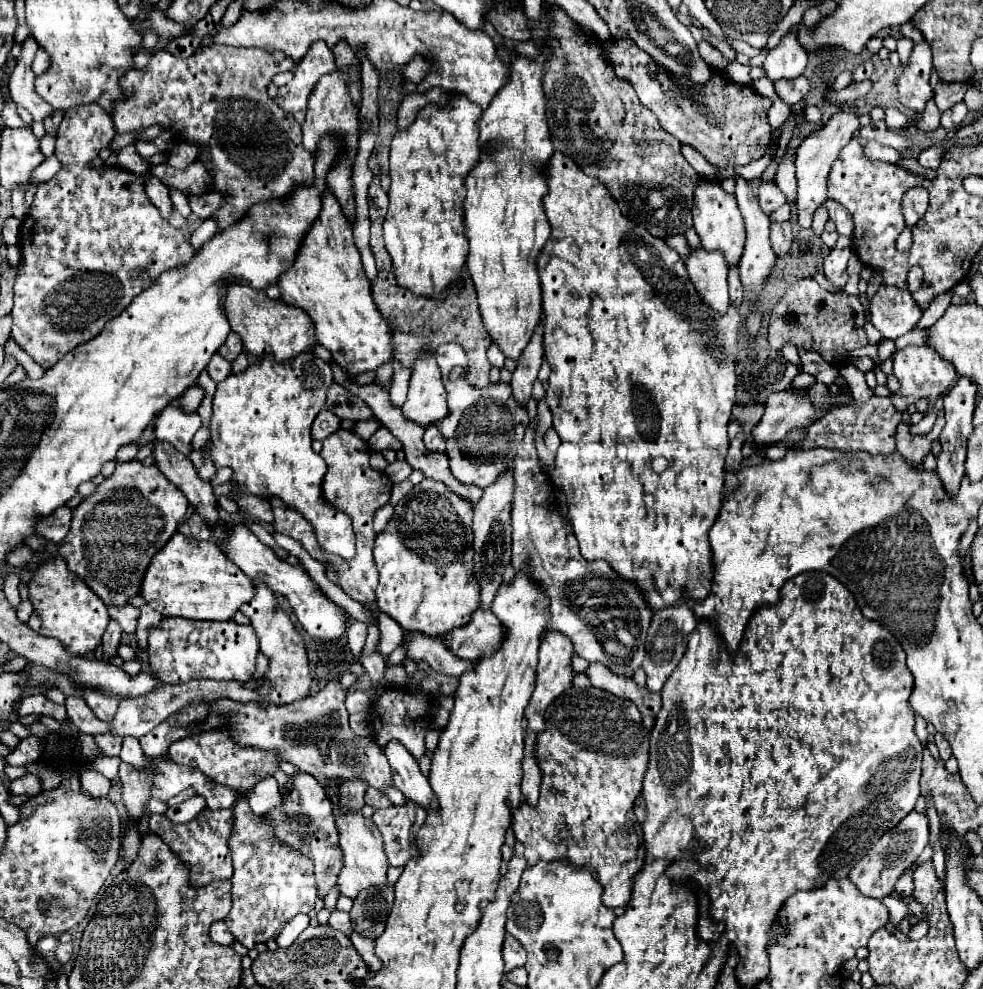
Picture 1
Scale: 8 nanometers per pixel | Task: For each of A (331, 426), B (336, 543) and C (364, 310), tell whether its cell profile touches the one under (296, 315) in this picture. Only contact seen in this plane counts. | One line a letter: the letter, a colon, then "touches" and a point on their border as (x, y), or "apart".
A: apart
B: touches (283, 360)
C: touches (306, 314)

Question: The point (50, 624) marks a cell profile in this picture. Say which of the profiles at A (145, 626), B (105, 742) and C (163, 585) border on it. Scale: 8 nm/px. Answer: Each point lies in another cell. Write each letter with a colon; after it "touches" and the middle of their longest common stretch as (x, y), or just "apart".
A: apart
B: apart
C: apart

